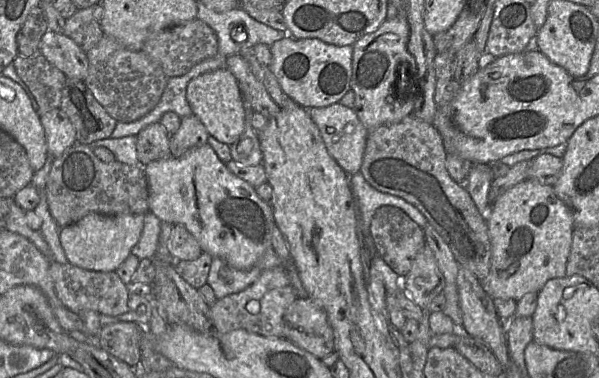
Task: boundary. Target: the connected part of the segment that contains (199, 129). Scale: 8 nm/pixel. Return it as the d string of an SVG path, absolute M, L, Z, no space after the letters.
M194 114L181 118L179 129L170 134L169 146L172 157L180 157L191 148L208 142L208 131Z

